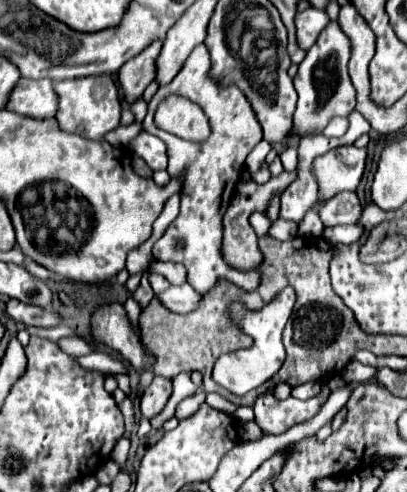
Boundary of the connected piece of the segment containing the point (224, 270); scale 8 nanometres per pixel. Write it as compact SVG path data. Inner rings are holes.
M204 44L196 46L188 60L184 62L182 70L178 76L160 88L150 104L148 104L148 114L144 120L144 130L158 136L166 146L168 146L168 172L170 176L186 174L184 186L182 186L182 202L180 202L180 214L178 218L166 228L160 240L152 246L152 256L156 260L166 260L166 262L182 262L186 266L186 282L198 292L206 294L210 286L216 286L218 280L228 280L242 290L252 290L258 286L260 276L256 270L234 270L230 268L222 256L220 256L220 242L222 242L222 216L230 204L234 184L240 180L240 174L244 170L244 160L252 152L252 148L262 140L262 130L260 124L256 122L256 114L252 114L252 106L244 94L240 94L238 86L220 86L216 80L210 76L210 54ZM168 96L184 96L198 104L204 114L210 120L212 134L204 142L188 142L182 140L174 134L168 134L160 130L154 124L154 112L162 100ZM176 240L184 240L184 246L178 248Z

